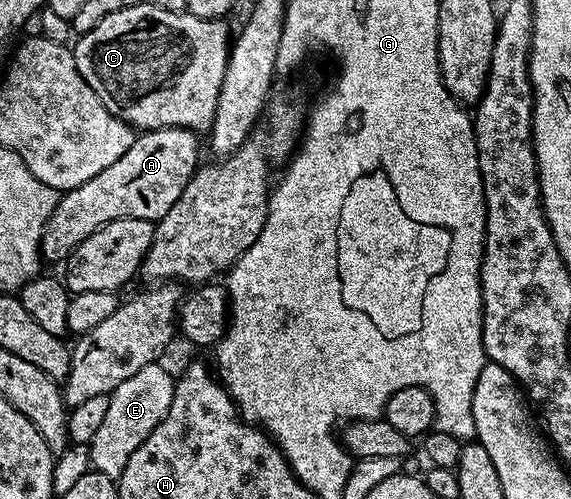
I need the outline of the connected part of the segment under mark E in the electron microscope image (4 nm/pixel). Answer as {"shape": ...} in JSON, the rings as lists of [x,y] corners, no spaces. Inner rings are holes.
{"shape":[[[154,363],[135,371],[131,379],[123,379],[123,383],[113,389],[109,394],[107,416],[103,418],[99,431],[95,431],[95,439],[88,444],[89,460],[96,472],[114,479],[120,478],[127,467],[127,459],[139,451],[143,439],[147,439],[147,435],[151,435],[151,431],[155,431],[167,415],[174,384],[174,374],[169,374],[161,363]]]}

